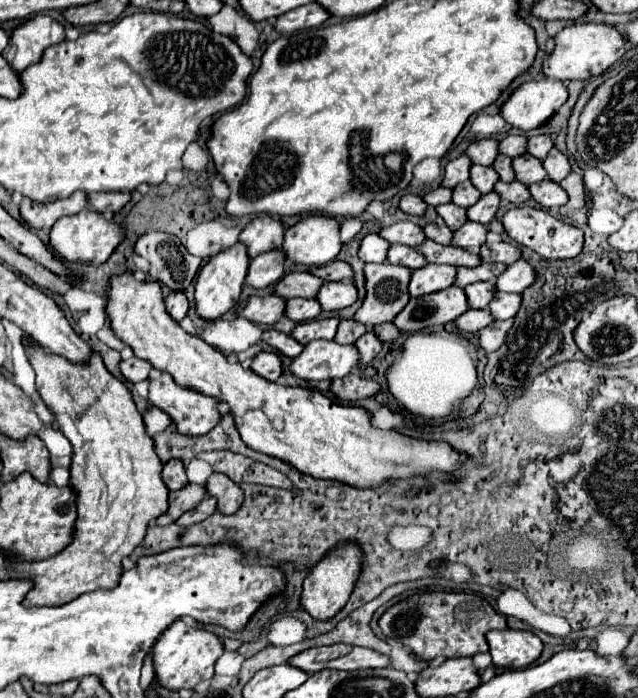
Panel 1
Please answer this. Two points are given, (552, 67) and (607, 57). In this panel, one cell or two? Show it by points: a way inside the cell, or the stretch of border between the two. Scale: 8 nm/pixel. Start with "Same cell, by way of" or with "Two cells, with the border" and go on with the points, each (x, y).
Same cell, by way of (580, 58)

